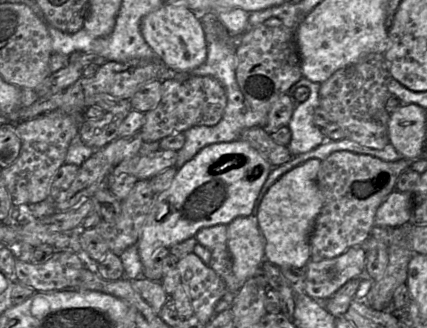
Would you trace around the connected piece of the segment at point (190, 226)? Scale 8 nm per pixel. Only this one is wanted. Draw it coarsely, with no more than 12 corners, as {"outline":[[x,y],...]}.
{"outline":[[244,140],[201,149],[154,198],[143,267],[250,216],[272,169]]}

